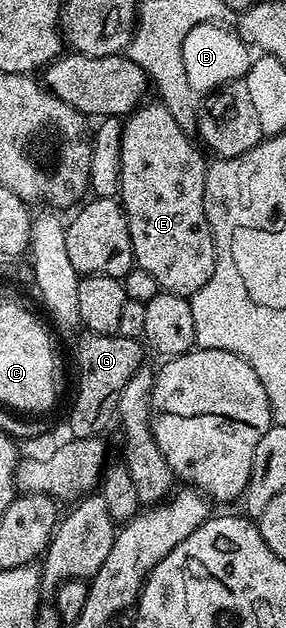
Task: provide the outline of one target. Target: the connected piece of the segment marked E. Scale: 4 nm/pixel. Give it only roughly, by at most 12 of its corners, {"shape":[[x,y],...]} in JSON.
{"shape":[[163,102],[124,120],[135,267],[190,298],[216,243],[206,160]]}

